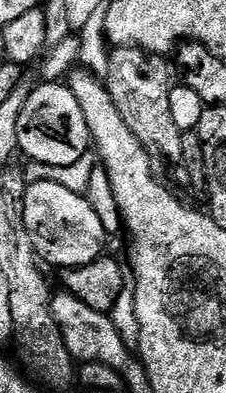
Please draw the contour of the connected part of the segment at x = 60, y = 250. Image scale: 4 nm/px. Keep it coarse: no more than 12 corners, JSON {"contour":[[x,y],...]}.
{"contour":[[29,182],[23,220],[56,268],[91,264],[107,241],[85,194]]}

